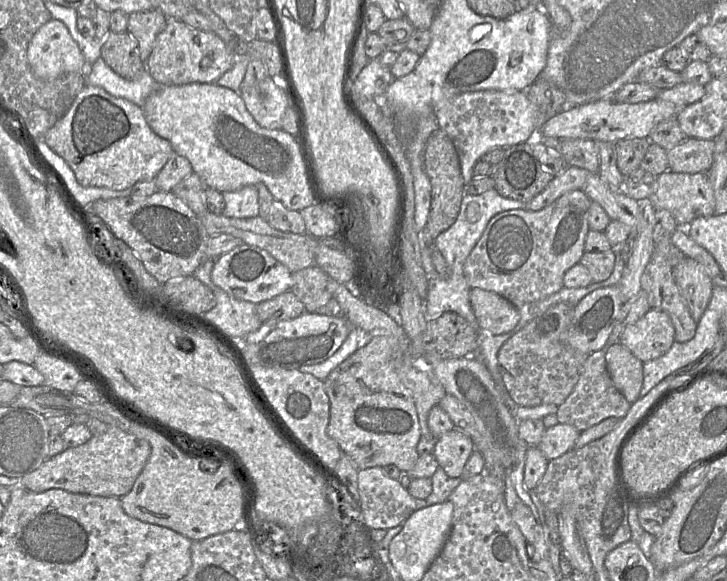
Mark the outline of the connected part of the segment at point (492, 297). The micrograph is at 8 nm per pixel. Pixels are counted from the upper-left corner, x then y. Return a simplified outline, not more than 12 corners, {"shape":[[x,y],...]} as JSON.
{"shape":[[471,288],[478,327],[508,333],[519,308],[495,292]]}

